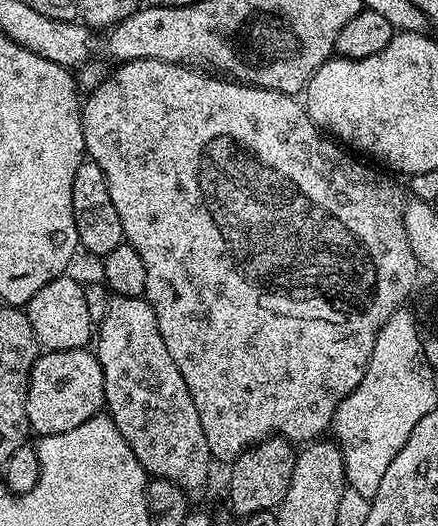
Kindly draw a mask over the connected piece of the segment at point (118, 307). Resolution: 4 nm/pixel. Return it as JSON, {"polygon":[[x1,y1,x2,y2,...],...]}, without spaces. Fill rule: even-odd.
{"polygon":[[111,297,108,312,104,312,101,322,96,326,96,353,98,363,104,372,104,410,116,424,120,436,132,448,136,460,145,468,147,475,167,478,179,486,191,499,197,500,210,482,210,449,208,440,204,440,204,428,200,424,200,412,192,404,188,384,176,368,176,360,168,353,164,336,156,324,156,312,145,297]]}

